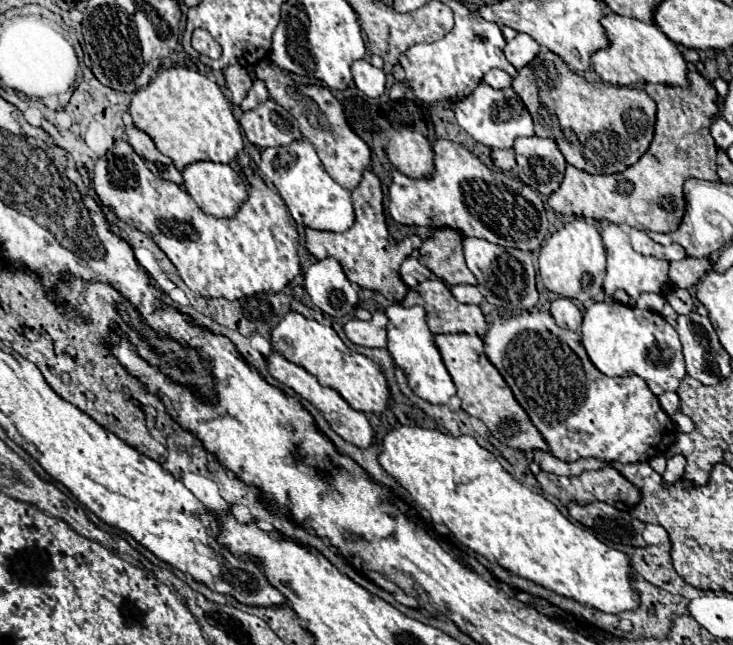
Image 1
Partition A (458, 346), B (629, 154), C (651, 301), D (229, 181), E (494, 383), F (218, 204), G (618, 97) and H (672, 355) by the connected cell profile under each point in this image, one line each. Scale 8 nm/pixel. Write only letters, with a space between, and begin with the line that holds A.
A E
B G
C
D F
H

